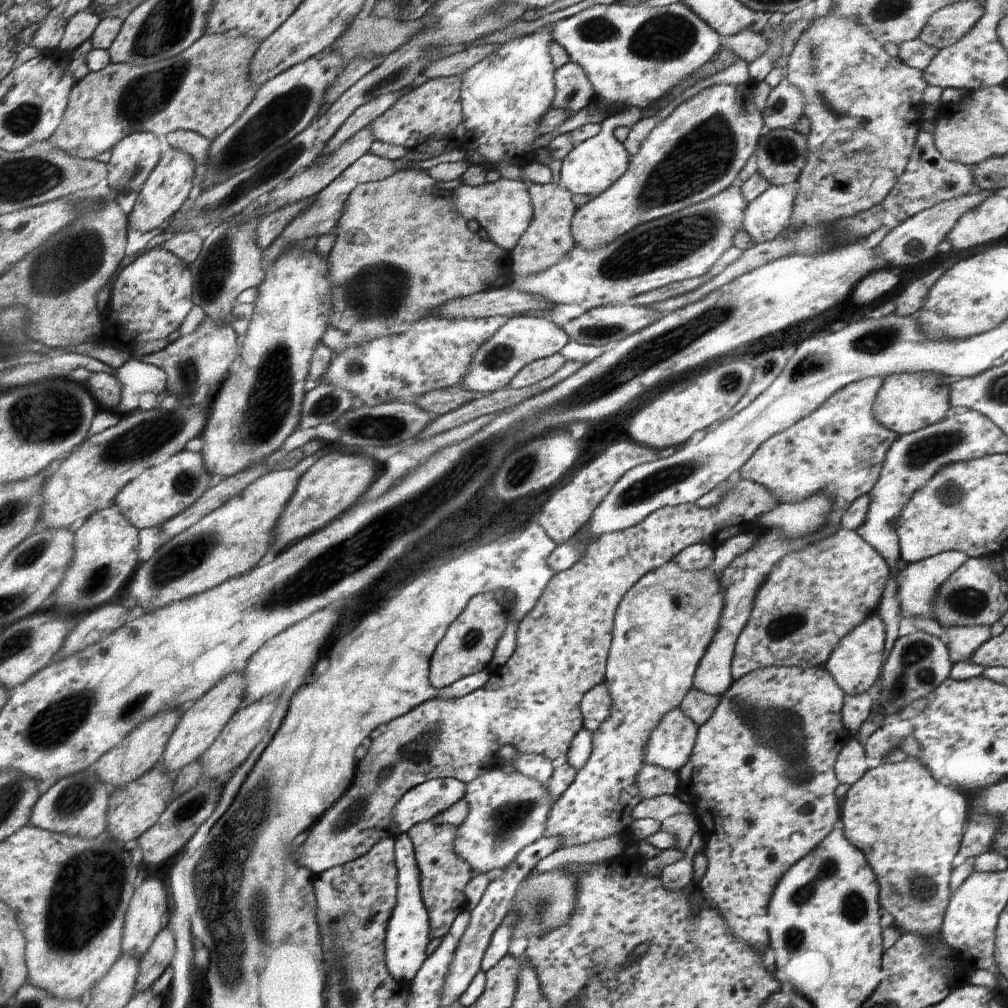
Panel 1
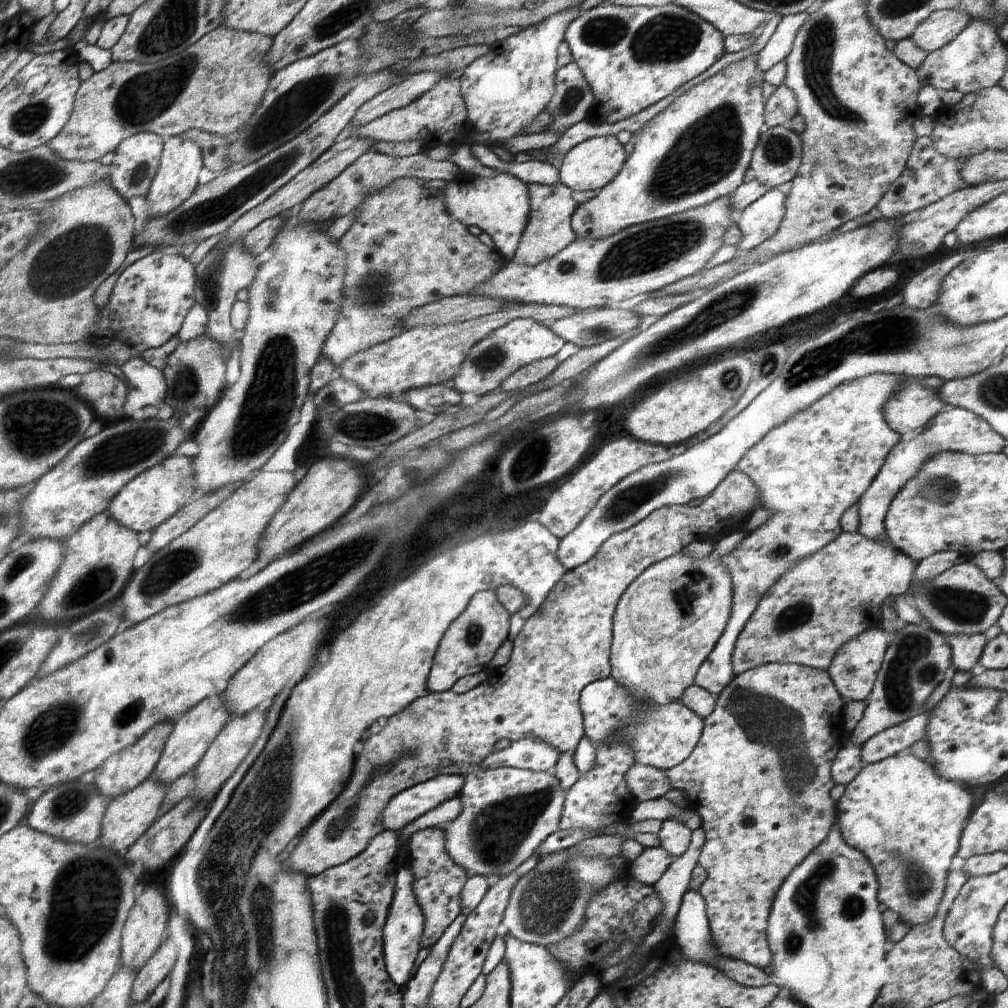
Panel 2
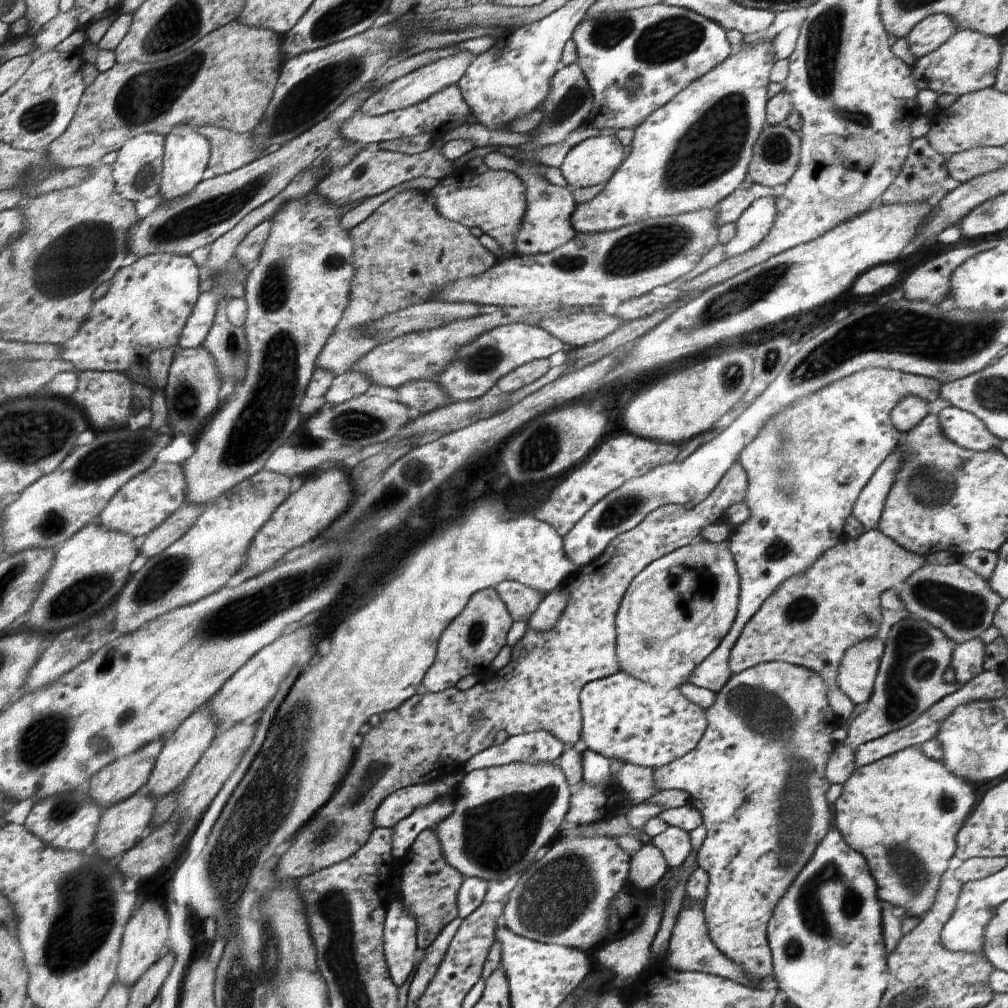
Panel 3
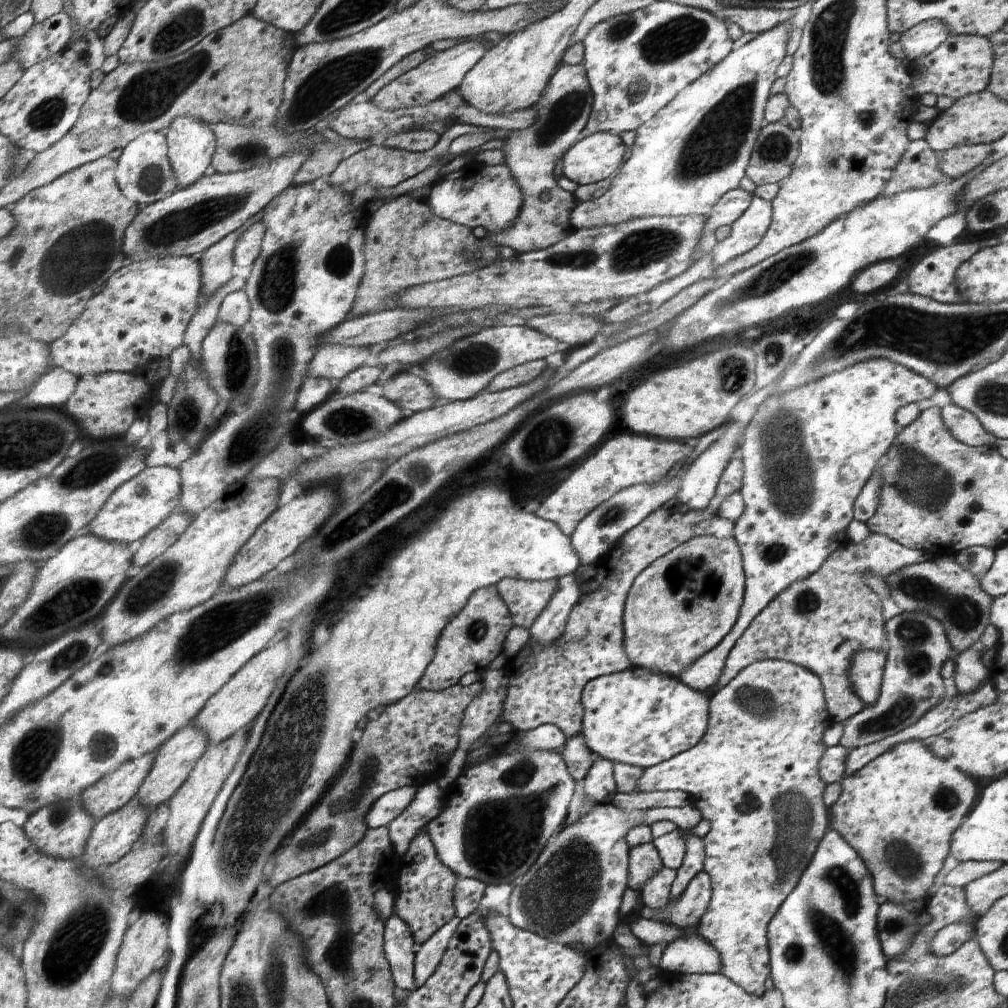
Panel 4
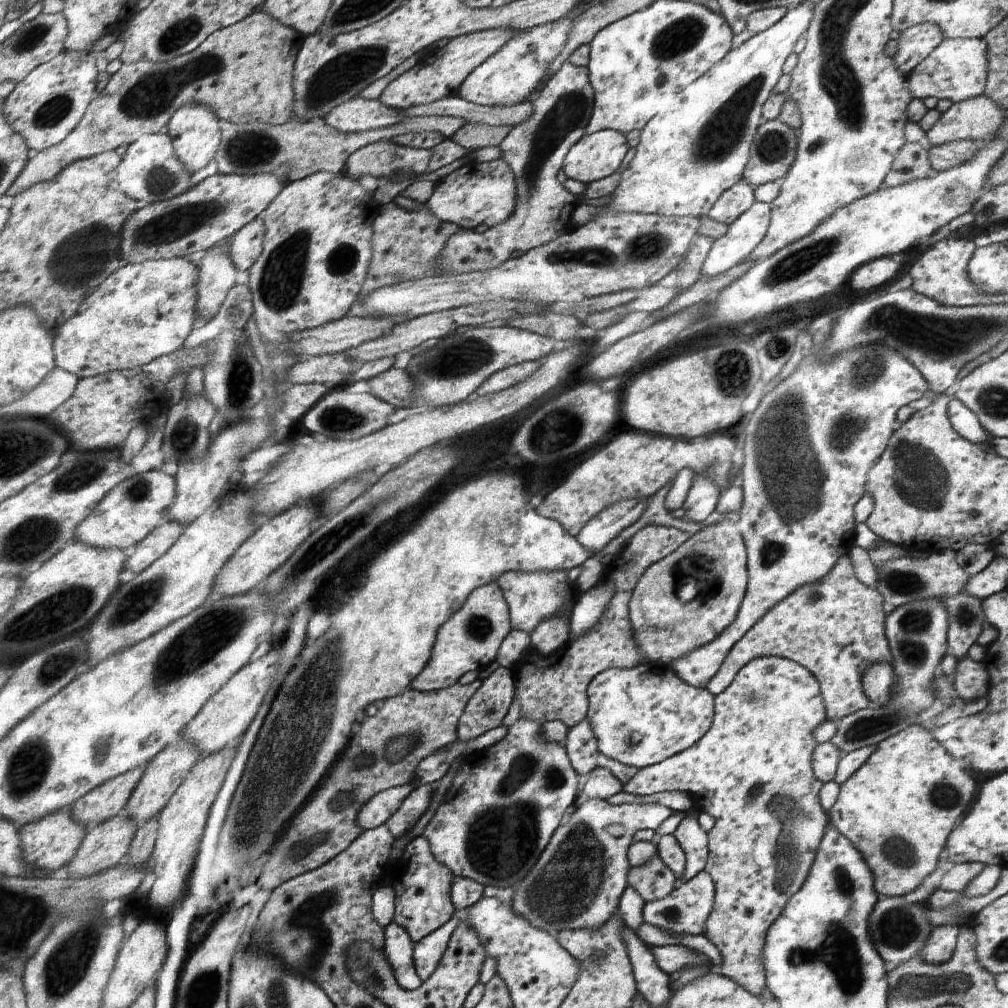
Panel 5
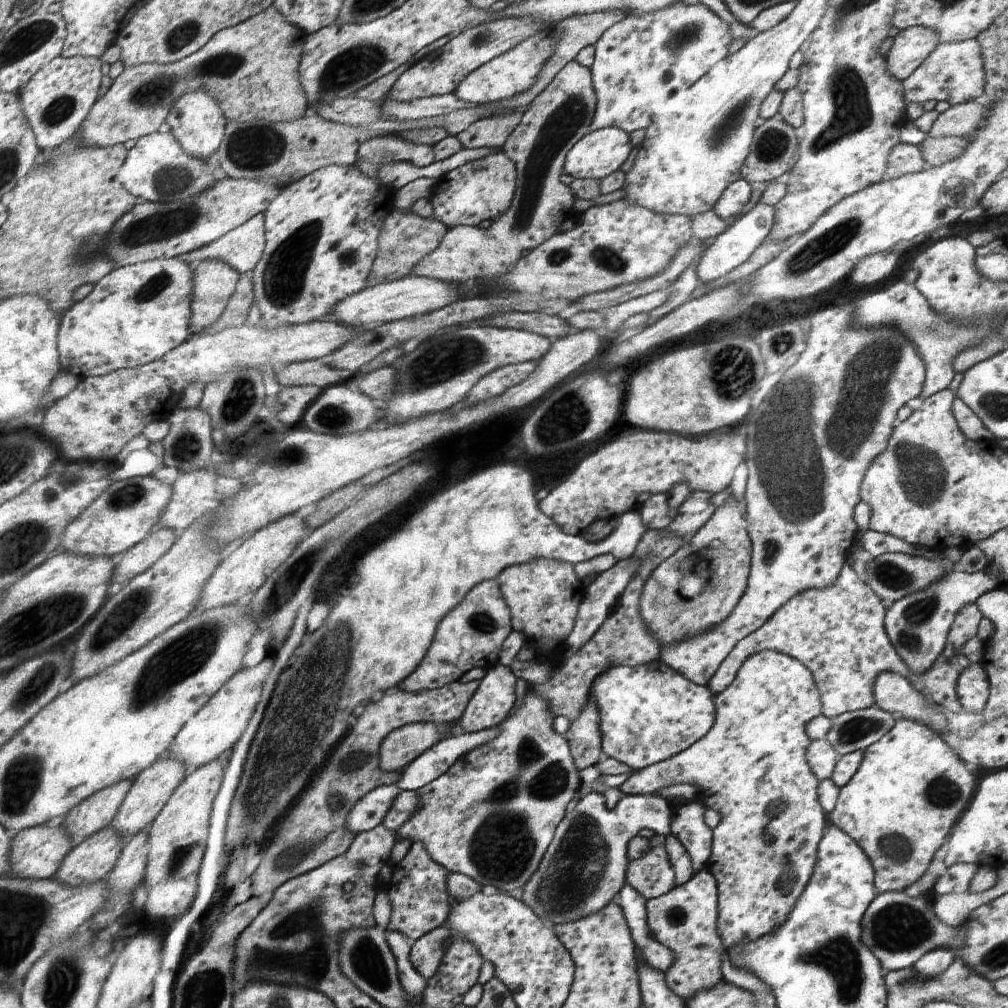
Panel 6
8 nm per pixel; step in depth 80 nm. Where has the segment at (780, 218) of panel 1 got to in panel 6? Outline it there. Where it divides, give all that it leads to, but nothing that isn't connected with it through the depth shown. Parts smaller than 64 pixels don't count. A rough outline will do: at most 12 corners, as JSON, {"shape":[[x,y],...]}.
{"shape":[[758,202],[704,248],[696,274],[719,279],[767,238],[772,205]]}

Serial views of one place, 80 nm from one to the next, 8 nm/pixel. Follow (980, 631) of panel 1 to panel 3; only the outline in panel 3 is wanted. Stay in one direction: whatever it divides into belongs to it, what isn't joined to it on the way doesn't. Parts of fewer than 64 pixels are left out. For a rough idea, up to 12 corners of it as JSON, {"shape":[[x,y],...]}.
{"shape":[[979,638],[955,643],[951,666],[963,685],[984,671]]}

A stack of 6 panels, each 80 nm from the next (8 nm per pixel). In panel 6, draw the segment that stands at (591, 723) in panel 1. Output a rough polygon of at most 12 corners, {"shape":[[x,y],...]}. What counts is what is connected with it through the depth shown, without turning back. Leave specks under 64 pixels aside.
{"shape":[[661,658],[593,682],[601,749],[634,771],[716,724],[711,685]]}

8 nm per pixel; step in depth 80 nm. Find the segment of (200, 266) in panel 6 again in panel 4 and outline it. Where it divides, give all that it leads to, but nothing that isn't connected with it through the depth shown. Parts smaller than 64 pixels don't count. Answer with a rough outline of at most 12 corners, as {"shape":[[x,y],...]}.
{"shape":[[265,209],[206,249],[203,300],[232,278],[233,250]]}

